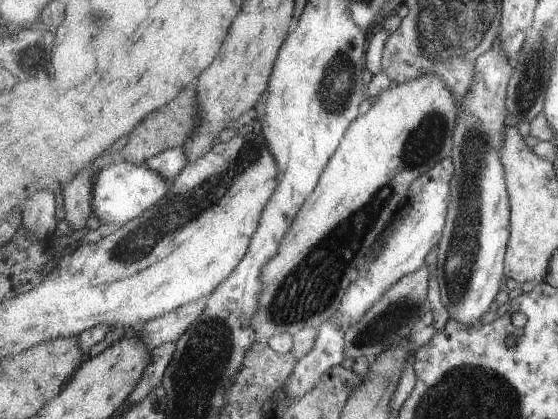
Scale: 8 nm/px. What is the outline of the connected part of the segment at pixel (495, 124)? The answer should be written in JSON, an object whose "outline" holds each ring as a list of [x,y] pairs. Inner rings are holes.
{"outline":[[[501,32],[497,34],[493,48],[485,55],[479,56],[471,90],[461,106],[463,112],[461,118],[458,118],[452,150],[455,161],[455,176],[451,180],[452,200],[449,204],[445,232],[438,246],[437,267],[441,302],[448,309],[449,317],[463,322],[465,326],[486,322],[489,308],[501,290],[501,282],[506,278],[504,268],[511,238],[511,198],[507,186],[507,172],[501,162],[501,148],[503,130],[509,128],[504,122],[506,114],[509,114],[505,100],[516,65],[512,63],[509,54],[503,52],[499,36]]]}

